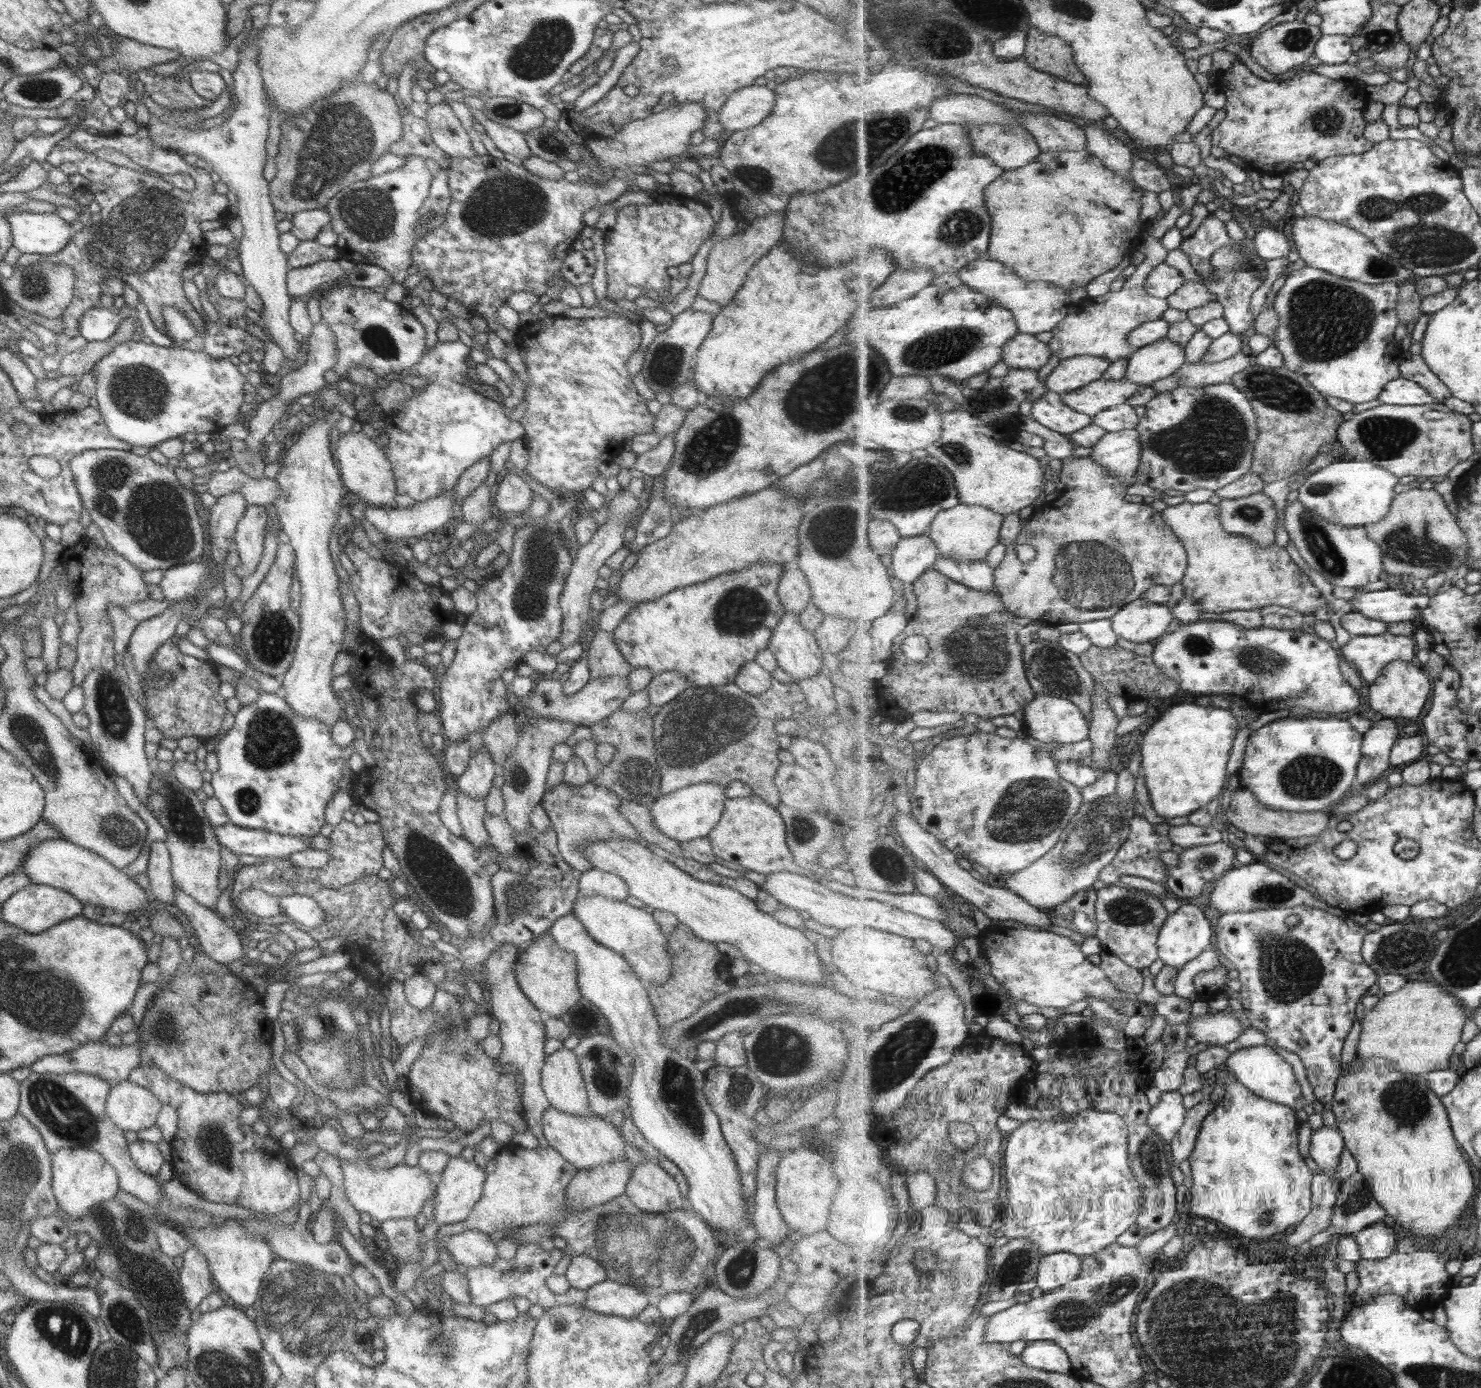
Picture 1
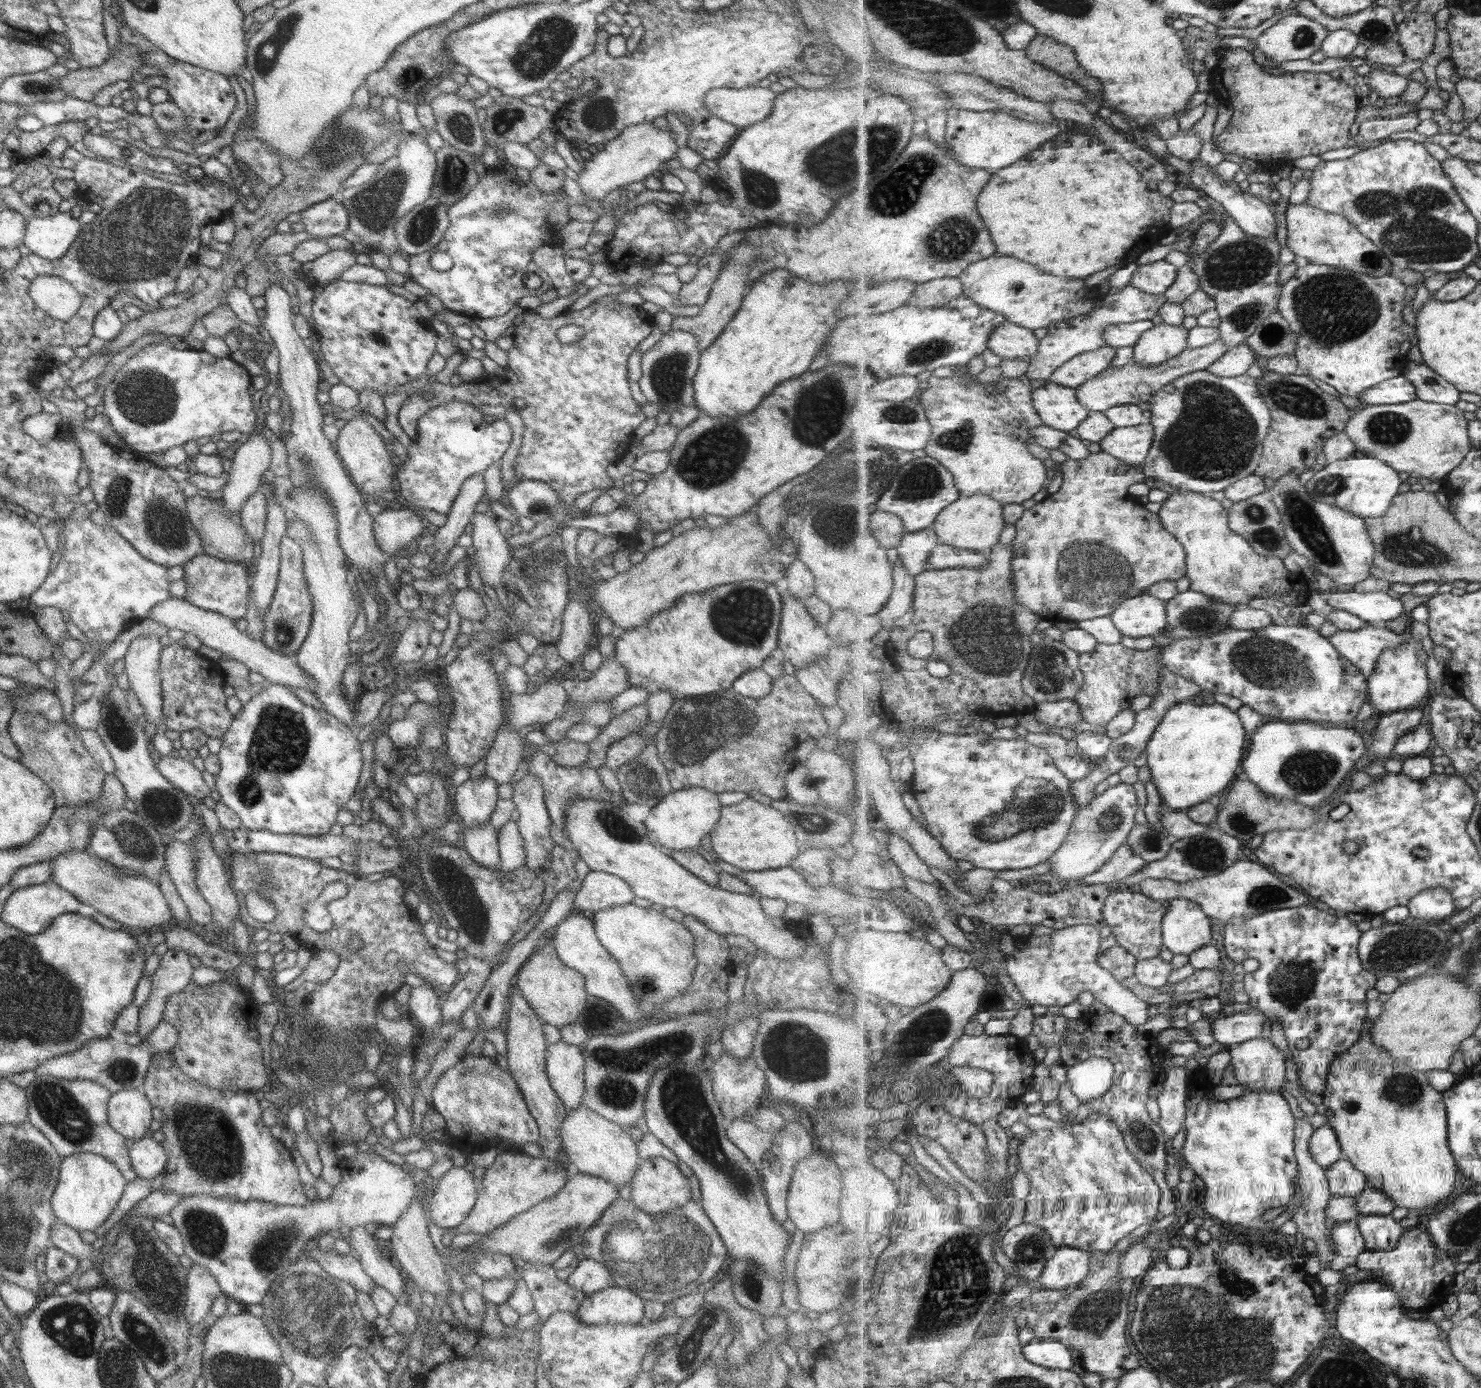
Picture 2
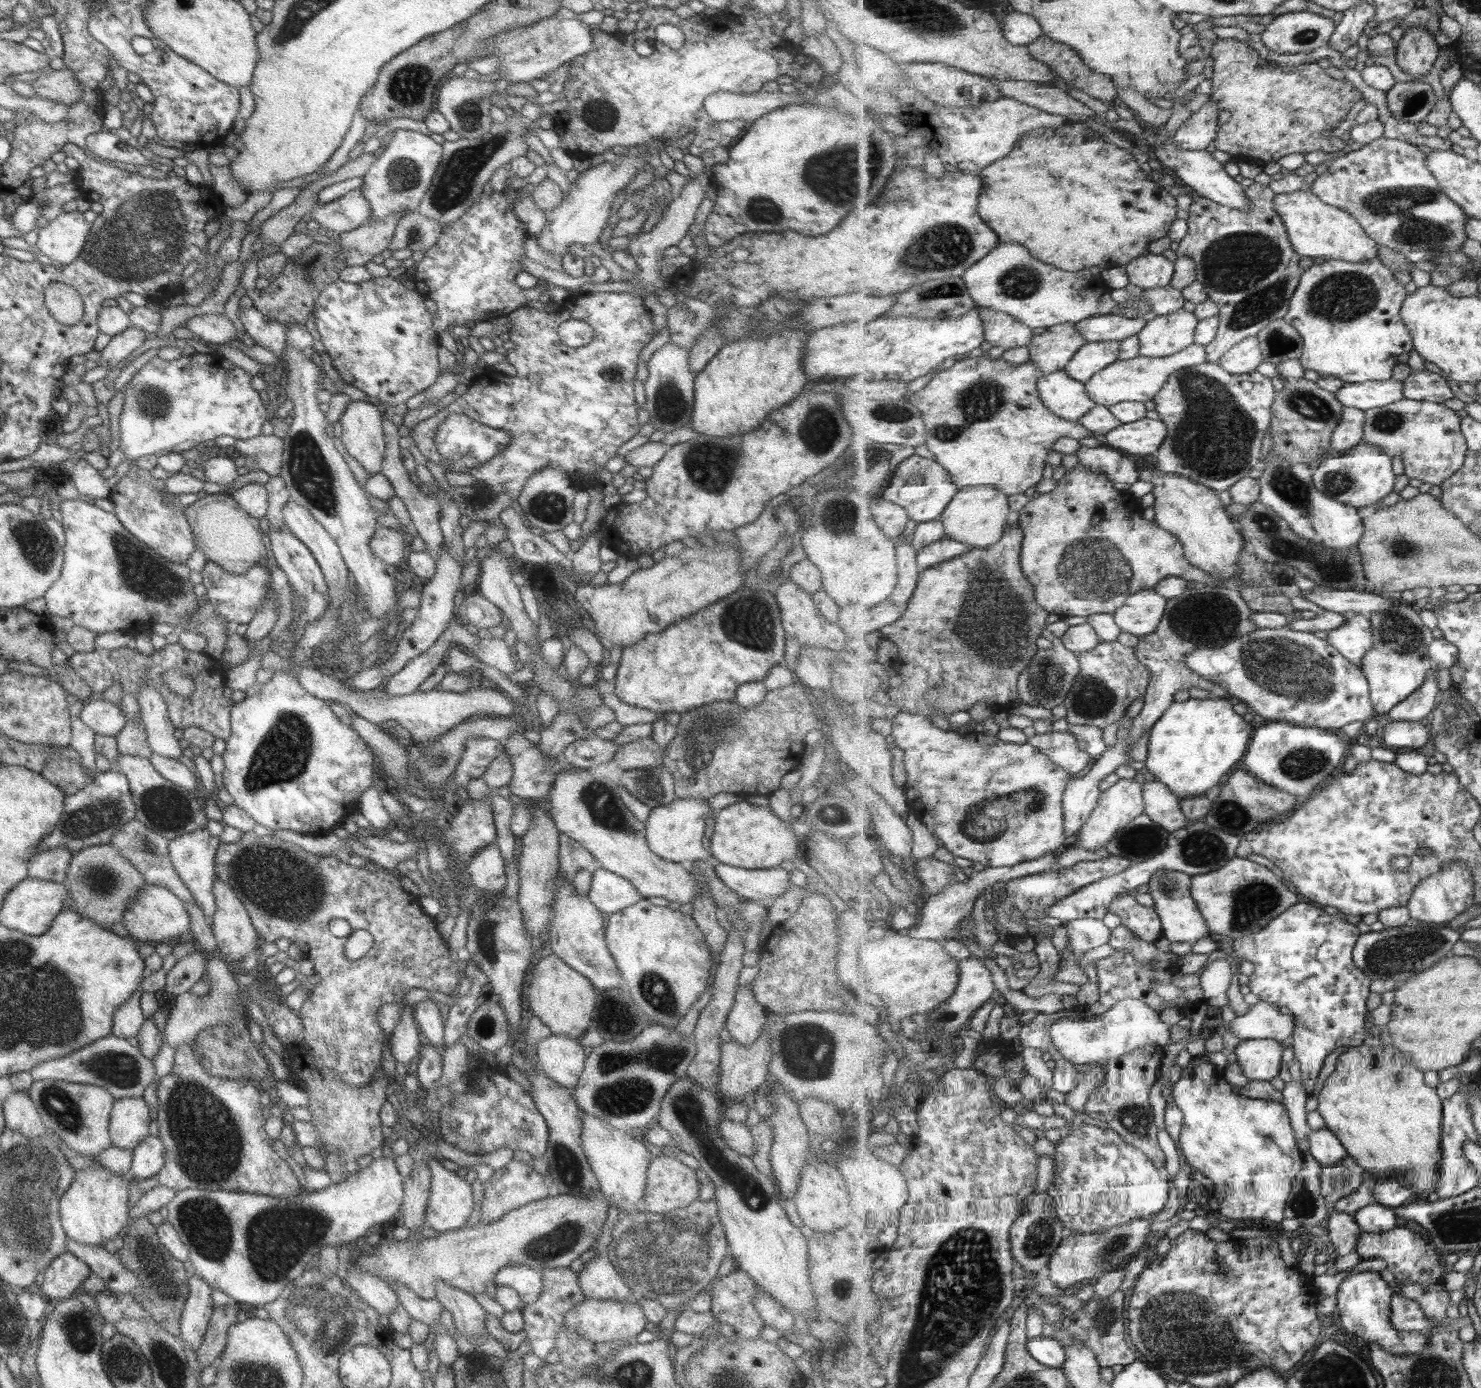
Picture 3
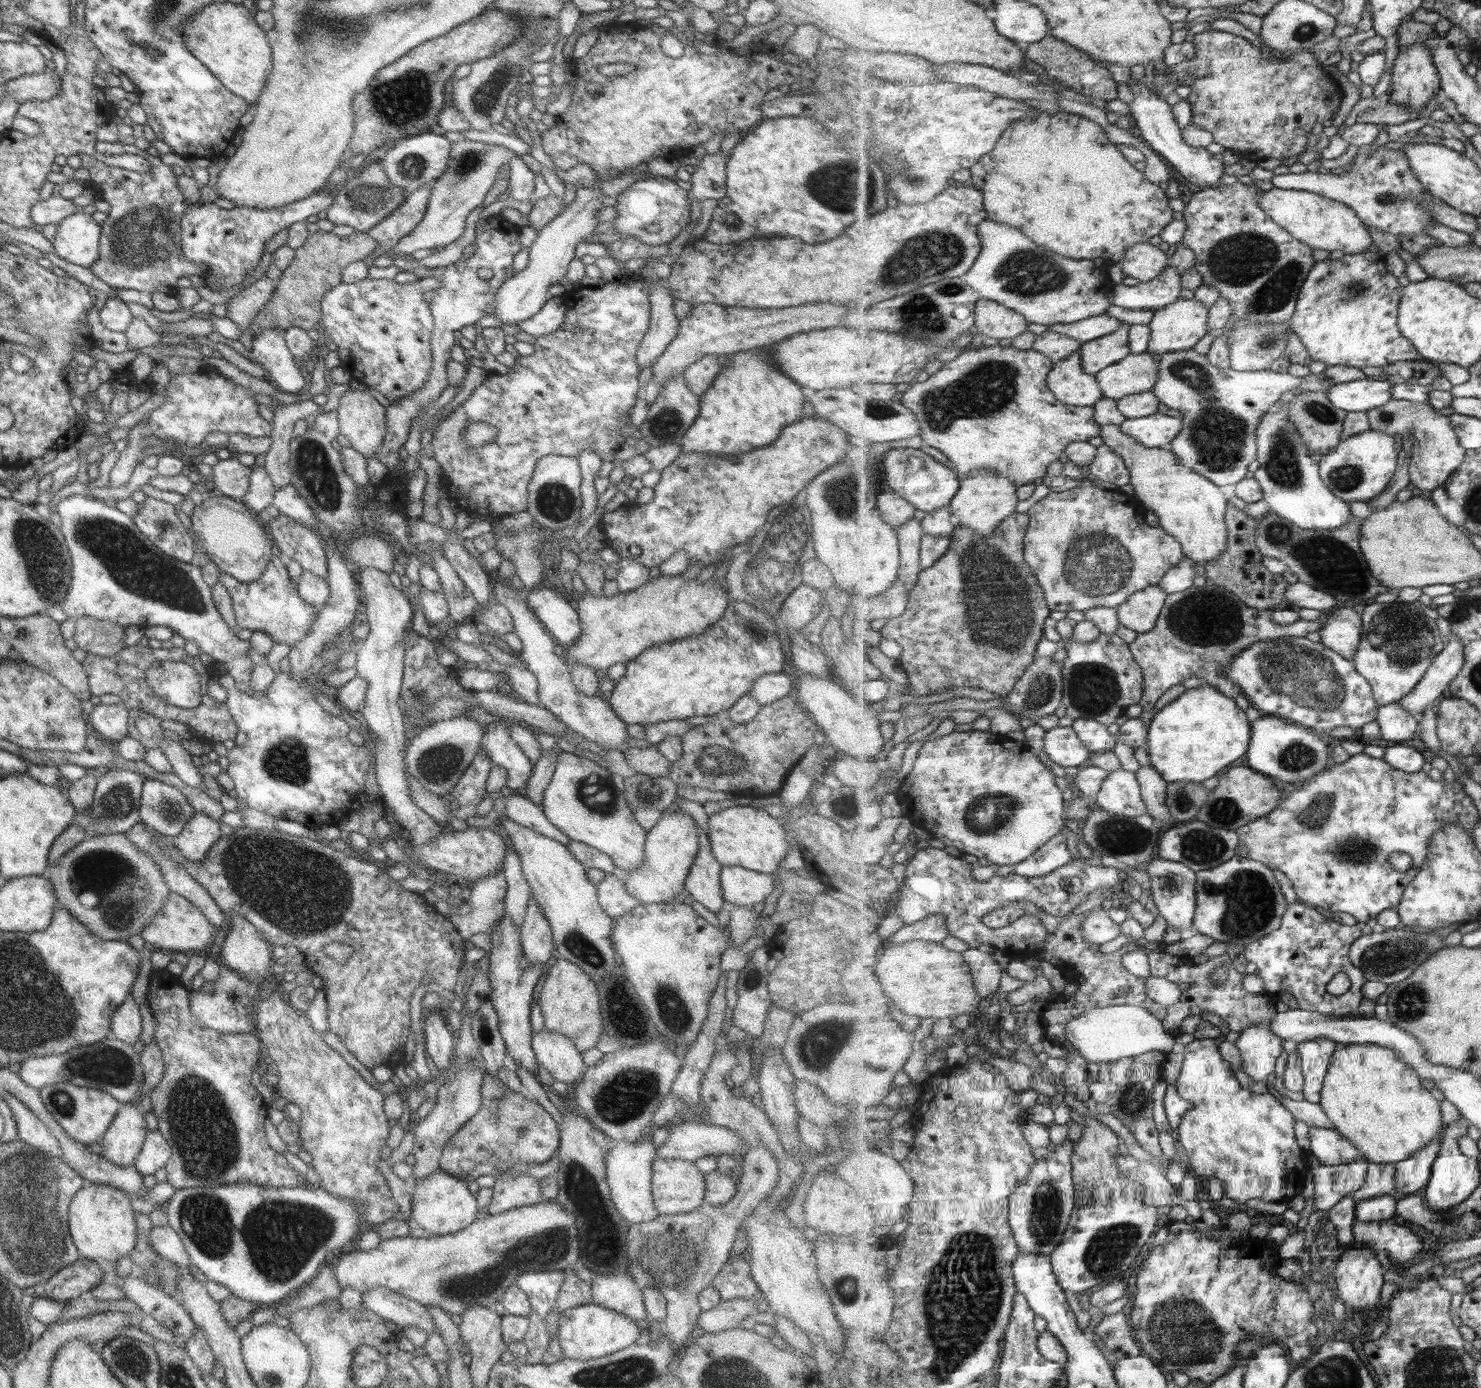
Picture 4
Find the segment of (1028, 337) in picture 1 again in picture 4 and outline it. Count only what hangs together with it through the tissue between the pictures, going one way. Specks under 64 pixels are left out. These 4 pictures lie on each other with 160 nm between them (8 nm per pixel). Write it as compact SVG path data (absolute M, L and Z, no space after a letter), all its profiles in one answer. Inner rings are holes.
M979 299L976 304L976 327L979 334L991 338L1017 338L1027 332L1028 320L1000 302Z

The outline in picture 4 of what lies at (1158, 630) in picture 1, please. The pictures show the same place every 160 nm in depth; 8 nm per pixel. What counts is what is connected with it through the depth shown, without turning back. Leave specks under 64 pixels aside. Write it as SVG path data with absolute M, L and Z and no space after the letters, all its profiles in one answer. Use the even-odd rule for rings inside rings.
M1161 585L1145 587L1117 608L1119 622L1125 628L1131 628L1140 634L1151 632L1158 625L1168 597Z

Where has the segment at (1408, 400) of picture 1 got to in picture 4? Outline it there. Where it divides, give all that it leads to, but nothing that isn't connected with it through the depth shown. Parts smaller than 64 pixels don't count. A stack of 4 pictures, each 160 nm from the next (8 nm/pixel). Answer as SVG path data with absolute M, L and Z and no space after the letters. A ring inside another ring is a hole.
M1371 378L1338 383L1328 390L1334 406L1349 412L1368 412L1385 406L1393 399L1392 386L1387 380Z

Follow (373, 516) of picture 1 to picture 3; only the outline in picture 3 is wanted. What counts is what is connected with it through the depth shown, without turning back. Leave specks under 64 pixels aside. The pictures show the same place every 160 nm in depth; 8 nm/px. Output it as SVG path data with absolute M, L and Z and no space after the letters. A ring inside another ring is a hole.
M378 526L368 540L372 555L385 564L402 565L401 557L405 547L405 537L401 533L389 527Z

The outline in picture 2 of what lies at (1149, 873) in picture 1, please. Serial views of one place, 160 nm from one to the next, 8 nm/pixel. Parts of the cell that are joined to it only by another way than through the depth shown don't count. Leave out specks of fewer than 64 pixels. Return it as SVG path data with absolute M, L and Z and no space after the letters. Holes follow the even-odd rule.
M1128 844L1117 849L1114 857L1106 862L1097 872L1080 878L1075 884L1102 885L1113 884L1113 882L1124 881L1129 875L1143 870L1149 861L1146 858L1137 856Z

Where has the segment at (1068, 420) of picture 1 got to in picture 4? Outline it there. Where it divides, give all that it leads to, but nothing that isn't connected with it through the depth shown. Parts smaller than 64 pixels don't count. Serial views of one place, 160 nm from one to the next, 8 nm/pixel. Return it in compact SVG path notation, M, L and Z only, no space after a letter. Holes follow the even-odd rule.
M1080 350L1054 363L1048 385L1069 406L1095 406L1105 397L1096 375L1084 370Z

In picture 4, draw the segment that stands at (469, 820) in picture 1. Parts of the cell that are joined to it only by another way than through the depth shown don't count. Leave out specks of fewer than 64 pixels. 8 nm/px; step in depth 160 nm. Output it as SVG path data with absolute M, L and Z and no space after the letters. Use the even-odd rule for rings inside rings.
M498 870L491 876L483 876L479 880L473 882L473 887L470 887L470 894L468 898L469 912L464 916L453 916L451 918L452 925L455 930L460 934L465 941L471 938L473 934L488 934L490 930L494 929L494 926L503 917L503 899L506 891L506 882L504 881L501 870Z

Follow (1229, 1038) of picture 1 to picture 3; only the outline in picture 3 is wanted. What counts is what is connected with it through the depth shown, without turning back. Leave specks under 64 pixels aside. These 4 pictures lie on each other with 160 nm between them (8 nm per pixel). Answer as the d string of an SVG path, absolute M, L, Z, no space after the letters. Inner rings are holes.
M1259 1000L1245 1016L1237 1016L1229 1029L1241 1040L1275 1039L1290 1041L1296 1029L1296 1016L1281 1014L1279 1007Z

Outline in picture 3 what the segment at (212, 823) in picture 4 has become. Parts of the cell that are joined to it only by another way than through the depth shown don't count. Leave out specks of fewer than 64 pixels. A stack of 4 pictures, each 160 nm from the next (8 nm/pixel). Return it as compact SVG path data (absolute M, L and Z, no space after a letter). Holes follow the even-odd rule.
M205 827L180 834L168 841L168 857L175 872L187 887L187 892L191 894L194 905L201 909L207 918L214 911L214 898L211 892L215 879L214 854L220 843L218 837L212 836Z

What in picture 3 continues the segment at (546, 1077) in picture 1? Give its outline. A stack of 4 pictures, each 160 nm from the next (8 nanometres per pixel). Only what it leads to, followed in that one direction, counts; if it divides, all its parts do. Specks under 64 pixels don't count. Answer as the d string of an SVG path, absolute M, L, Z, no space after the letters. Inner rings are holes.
M549 1035L536 1046L536 1066L558 1086L572 1090L583 1068L585 1052L575 1039Z

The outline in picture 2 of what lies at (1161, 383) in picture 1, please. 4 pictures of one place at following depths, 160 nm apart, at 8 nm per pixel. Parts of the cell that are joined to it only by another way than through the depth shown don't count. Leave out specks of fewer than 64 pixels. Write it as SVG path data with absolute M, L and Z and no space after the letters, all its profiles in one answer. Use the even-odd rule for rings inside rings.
M1248 345L1230 348L1221 358L1218 358L1208 369L1213 374L1222 377L1243 376L1255 364L1256 352Z

